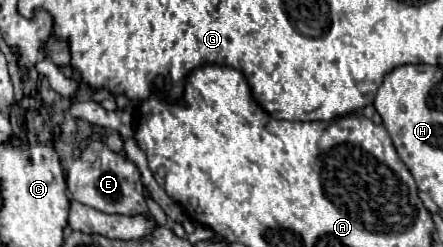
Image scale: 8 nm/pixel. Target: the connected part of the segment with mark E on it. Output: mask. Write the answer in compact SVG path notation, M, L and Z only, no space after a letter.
M90 141L86 149L80 153L78 159L74 159L70 171L68 171L68 189L72 193L72 199L94 207L104 213L118 213L118 215L144 215L152 219L148 205L146 205L146 189L142 185L142 177L138 167L120 153L114 153L104 145L102 141Z

